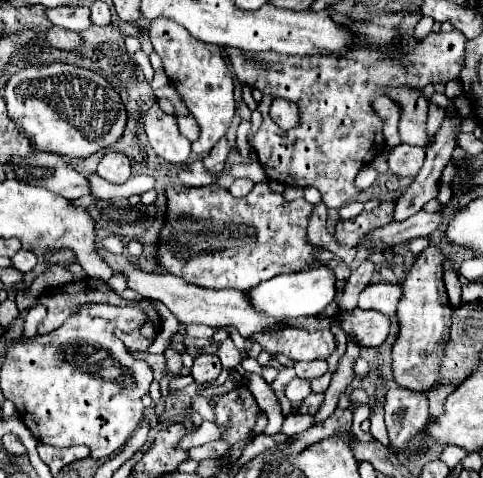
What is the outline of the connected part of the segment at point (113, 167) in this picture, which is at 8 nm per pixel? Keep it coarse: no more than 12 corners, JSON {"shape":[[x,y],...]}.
{"shape":[[105,153],[97,175],[113,185],[131,177],[129,159],[121,153]]}

